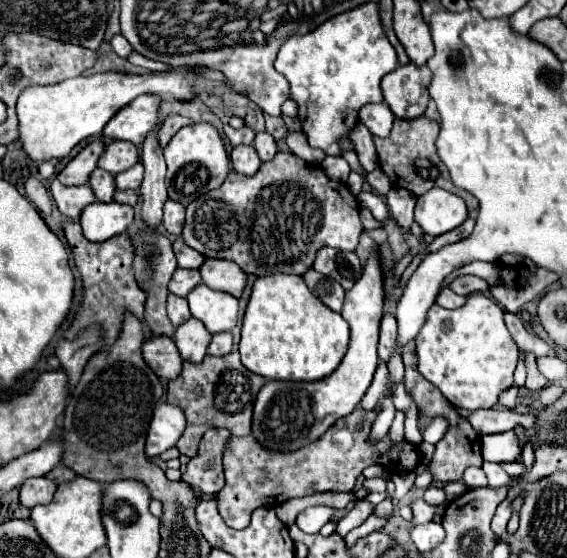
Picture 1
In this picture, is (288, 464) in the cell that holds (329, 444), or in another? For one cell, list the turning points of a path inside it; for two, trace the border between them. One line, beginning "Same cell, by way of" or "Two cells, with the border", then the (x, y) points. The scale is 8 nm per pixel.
Same cell, by way of (310, 452)

